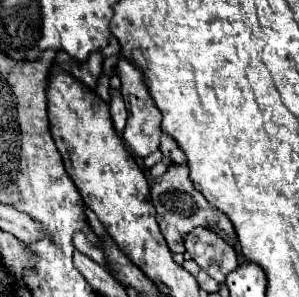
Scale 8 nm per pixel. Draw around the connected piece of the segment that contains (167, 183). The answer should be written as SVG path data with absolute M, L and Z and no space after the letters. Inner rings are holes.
M172 163L168 167L168 171L160 179L154 181L154 189L150 191L150 195L152 195L152 203L156 207L156 217L158 217L160 231L162 231L162 235L164 235L164 239L166 239L172 253L184 253L184 235L190 233L196 227L208 227L216 233L226 233L226 235L222 235L222 239L228 241L230 245L234 245L238 241L230 219L220 209L212 207L200 195L200 191L194 189L194 185L188 177L188 165Z

